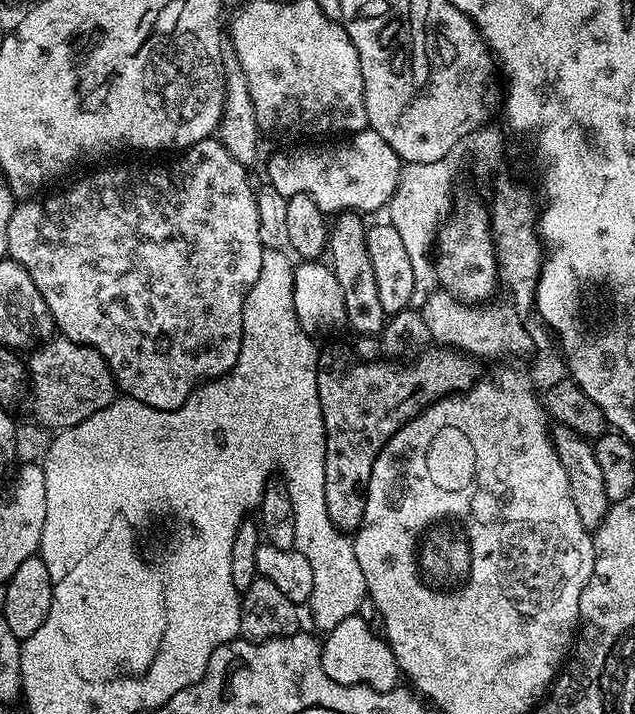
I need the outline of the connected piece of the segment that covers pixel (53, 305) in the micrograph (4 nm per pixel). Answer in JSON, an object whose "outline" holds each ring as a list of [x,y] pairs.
{"outline":[[[216,138],[192,144],[177,156],[180,157],[173,164],[156,164],[153,168],[127,168],[124,164],[117,168],[104,168],[78,181],[61,196],[48,196],[45,200],[25,199],[13,207],[8,227],[8,256],[17,260],[26,274],[34,278],[34,286],[38,286],[59,335],[63,339],[73,340],[75,344],[98,350],[116,380],[117,389],[127,399],[137,400],[158,410],[174,410],[182,406],[201,382],[226,376],[234,362],[238,362],[246,294],[258,280],[258,270],[262,270],[262,258],[266,251],[259,237],[256,193],[254,184],[248,181],[249,169],[232,157]]]}

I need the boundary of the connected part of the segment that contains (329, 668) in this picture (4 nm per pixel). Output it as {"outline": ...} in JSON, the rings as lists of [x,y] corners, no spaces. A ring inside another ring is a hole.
{"outline":[[[357,614],[350,618],[342,618],[334,630],[323,637],[320,645],[320,665],[334,682],[339,684],[364,684],[379,692],[391,692],[401,683],[402,673],[388,641],[379,631],[376,632]]]}

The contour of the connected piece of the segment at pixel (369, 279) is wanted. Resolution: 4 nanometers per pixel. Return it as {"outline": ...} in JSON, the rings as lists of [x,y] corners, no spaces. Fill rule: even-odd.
{"outline":[[[341,212],[331,221],[328,234],[327,255],[332,255],[330,267],[342,286],[346,304],[347,327],[361,336],[376,336],[384,329],[386,319],[382,301],[378,298],[378,282],[374,278],[374,266],[370,262],[370,250],[366,250],[366,234],[369,225],[358,212]]]}

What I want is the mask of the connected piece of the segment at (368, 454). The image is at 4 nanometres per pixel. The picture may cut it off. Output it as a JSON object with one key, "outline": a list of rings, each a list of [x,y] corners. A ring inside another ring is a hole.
{"outline":[[[334,342],[325,343],[328,345],[319,349],[316,358],[318,402],[322,406],[322,422],[326,434],[326,508],[333,526],[341,533],[352,534],[364,521],[370,474],[388,439],[429,404],[473,388],[482,376],[481,361],[474,355],[443,346],[429,346],[407,362],[393,362],[388,358],[361,360],[351,347],[343,348],[340,344],[330,343]]]}

